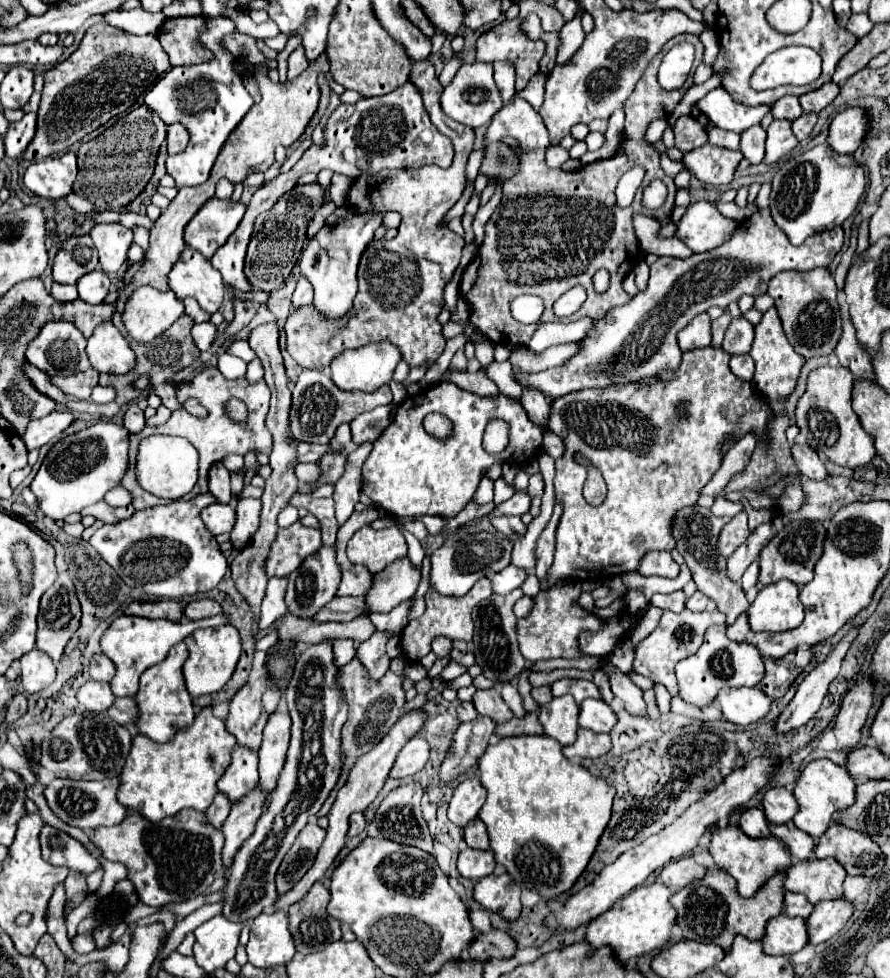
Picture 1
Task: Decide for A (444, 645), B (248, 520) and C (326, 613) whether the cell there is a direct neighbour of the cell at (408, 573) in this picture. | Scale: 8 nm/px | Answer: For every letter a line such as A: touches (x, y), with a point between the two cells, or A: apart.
A: apart
B: apart
C: touches (363, 604)

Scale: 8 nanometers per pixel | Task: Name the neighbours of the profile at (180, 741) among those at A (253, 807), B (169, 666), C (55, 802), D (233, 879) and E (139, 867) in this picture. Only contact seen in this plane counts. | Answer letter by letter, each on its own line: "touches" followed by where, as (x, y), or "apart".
A: apart
B: touches (173, 735)
C: touches (117, 797)
D: apart
E: touches (166, 816)

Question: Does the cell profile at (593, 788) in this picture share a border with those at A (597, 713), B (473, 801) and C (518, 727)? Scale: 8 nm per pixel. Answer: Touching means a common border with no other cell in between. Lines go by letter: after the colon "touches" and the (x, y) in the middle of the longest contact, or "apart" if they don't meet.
A: apart
B: touches (486, 795)
C: touches (521, 735)

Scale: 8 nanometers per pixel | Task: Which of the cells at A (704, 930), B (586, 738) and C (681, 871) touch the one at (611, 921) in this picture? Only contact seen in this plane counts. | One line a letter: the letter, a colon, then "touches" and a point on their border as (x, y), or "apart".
A: touches (673, 907)
B: apart
C: touches (665, 885)

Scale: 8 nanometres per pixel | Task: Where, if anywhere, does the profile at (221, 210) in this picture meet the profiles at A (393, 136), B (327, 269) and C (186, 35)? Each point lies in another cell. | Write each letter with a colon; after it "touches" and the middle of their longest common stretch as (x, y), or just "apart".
A: touches (230, 234)
B: apart
C: apart

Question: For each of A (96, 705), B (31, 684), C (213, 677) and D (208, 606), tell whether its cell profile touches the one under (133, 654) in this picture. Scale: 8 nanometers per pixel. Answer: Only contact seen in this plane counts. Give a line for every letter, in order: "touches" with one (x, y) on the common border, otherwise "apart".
A: touches (111, 690)
B: apart
C: touches (204, 628)
D: touches (203, 618)

